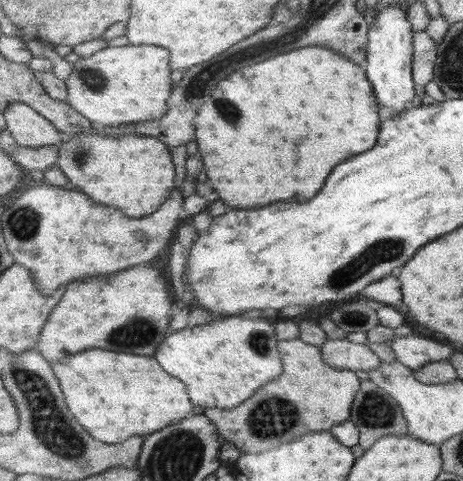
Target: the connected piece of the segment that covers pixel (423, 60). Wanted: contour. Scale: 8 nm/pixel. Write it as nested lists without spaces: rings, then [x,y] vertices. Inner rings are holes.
[[[426,30],[414,32],[414,61],[412,67],[416,84],[427,86],[429,82],[434,80],[437,45]]]

